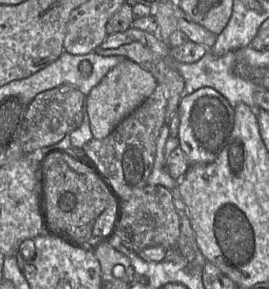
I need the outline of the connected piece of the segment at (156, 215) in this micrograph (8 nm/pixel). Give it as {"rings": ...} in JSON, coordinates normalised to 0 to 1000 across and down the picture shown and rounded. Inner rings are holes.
{"rings":[[[543,640],[465,692],[428,810],[461,851],[513,879],[572,851],[606,851],[625,865],[651,858],[669,813],[669,758],[636,657],[602,640]]]}

